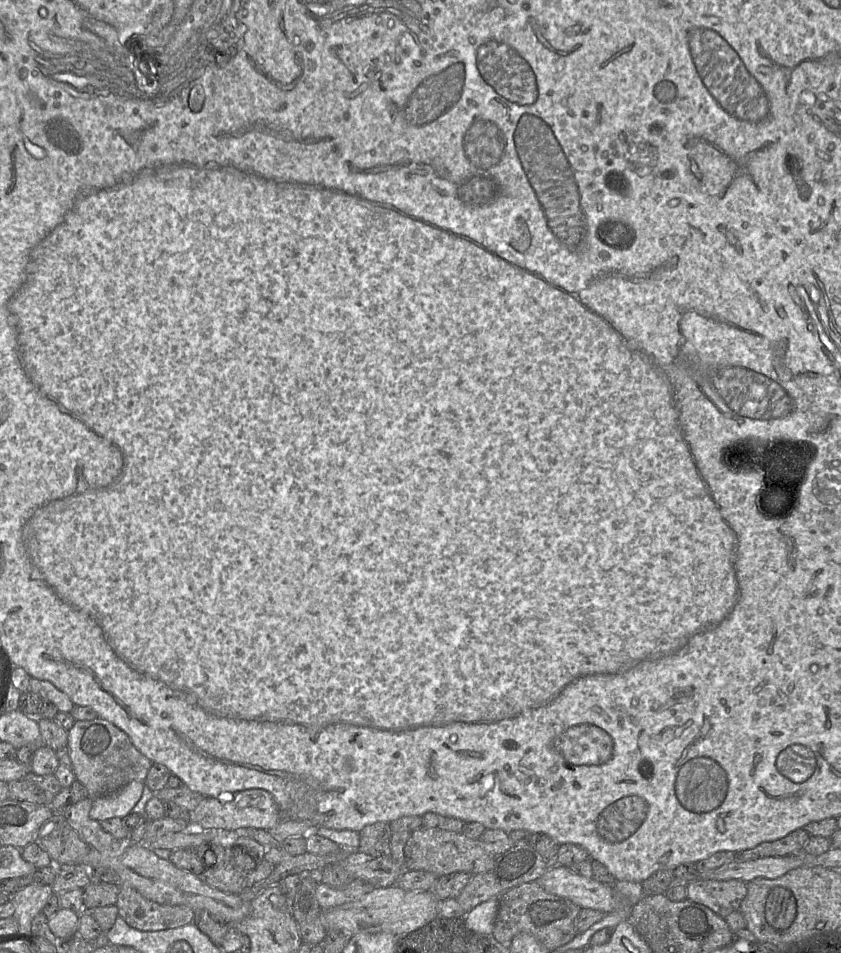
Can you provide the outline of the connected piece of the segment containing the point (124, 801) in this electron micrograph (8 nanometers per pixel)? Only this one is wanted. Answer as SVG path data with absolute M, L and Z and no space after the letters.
M132 781L115 793L92 799L90 817L98 822L126 817L140 800L144 784L141 781Z

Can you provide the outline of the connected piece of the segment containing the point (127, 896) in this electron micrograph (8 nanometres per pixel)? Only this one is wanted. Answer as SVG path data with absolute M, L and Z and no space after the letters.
M119 884L115 904L118 916L139 931L160 931L188 925L194 920L194 911L186 906L170 906L153 902L129 884Z

